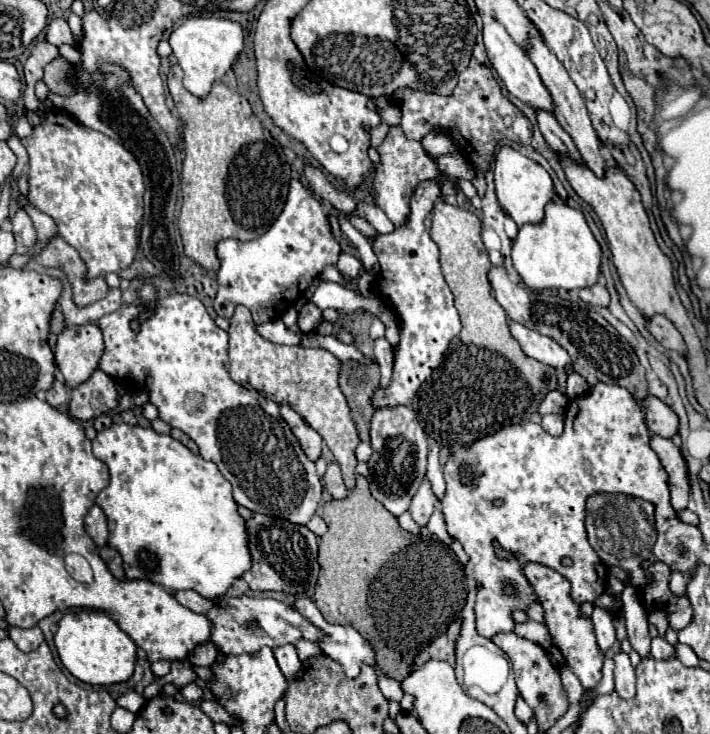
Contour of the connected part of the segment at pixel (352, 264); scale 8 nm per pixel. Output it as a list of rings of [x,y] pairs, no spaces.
[[[342,253],[340,259],[338,259],[338,271],[346,277],[360,277],[360,271],[362,271],[362,263],[360,259],[356,259],[354,255],[348,255],[348,253]]]

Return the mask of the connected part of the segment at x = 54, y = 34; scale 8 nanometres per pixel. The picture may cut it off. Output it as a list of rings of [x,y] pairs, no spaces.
[[[54,19],[54,21],[48,23],[48,27],[46,27],[46,41],[56,45],[56,47],[72,41],[72,33],[70,33],[70,27],[68,27],[66,19]]]

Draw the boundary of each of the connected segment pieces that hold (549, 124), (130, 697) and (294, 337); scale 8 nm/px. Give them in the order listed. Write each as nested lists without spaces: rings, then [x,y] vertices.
[[[536,109],[536,121],[538,121],[538,127],[546,139],[546,143],[550,145],[550,149],[554,153],[568,153],[572,159],[580,161],[580,153],[578,149],[574,147],[574,141],[570,139],[570,135],[558,125],[556,117],[550,113],[550,111],[544,111],[544,109]]]
[[[130,691],[130,693],[124,693],[122,697],[118,697],[116,703],[118,703],[118,707],[124,707],[124,709],[128,709],[128,711],[132,711],[132,713],[138,713],[146,701],[144,701],[144,697],[138,695],[136,691]]]
[[[280,319],[278,321],[268,321],[264,325],[258,325],[258,333],[264,339],[268,339],[272,343],[282,343],[282,345],[298,345],[300,339],[302,339],[302,335],[298,335],[292,329],[284,327],[284,323]]]

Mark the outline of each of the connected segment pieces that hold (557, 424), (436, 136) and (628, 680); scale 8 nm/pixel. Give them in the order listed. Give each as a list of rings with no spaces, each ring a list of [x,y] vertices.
[[[544,415],[542,417],[542,427],[550,435],[558,437],[558,435],[562,435],[562,429],[564,429],[564,417],[562,415]]]
[[[440,131],[428,133],[428,135],[422,139],[422,145],[424,145],[424,149],[426,149],[432,157],[438,157],[438,155],[444,155],[444,153],[450,153],[450,151],[456,149],[454,141],[452,141],[446,133],[440,133]]]
[[[616,653],[614,655],[614,683],[616,683],[616,693],[622,699],[632,699],[634,697],[634,685],[636,685],[636,677],[634,677],[634,667],[630,665],[630,659],[626,653]]]

